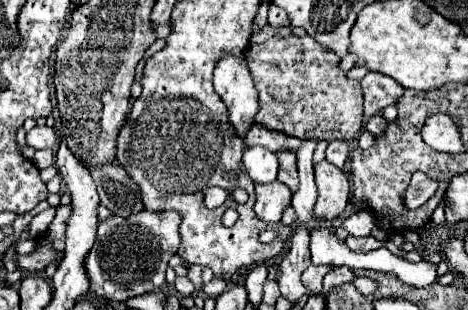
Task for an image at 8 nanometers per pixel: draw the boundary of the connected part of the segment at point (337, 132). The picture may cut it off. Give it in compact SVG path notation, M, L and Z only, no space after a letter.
M311 36L269 38L263 44L251 44L245 52L245 60L259 92L259 112L255 116L257 124L263 124L275 132L285 132L289 136L311 136L327 142L353 140L363 130L363 92L359 80L349 80L339 68L339 56L319 46Z

